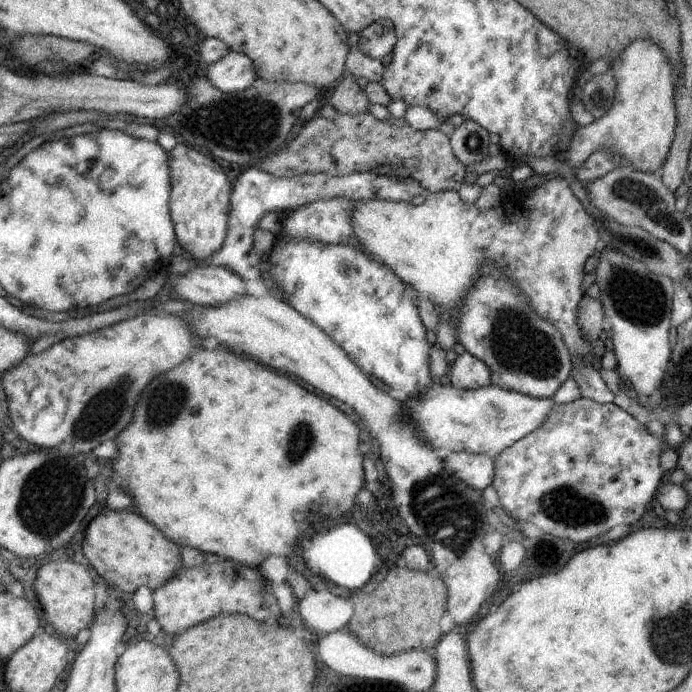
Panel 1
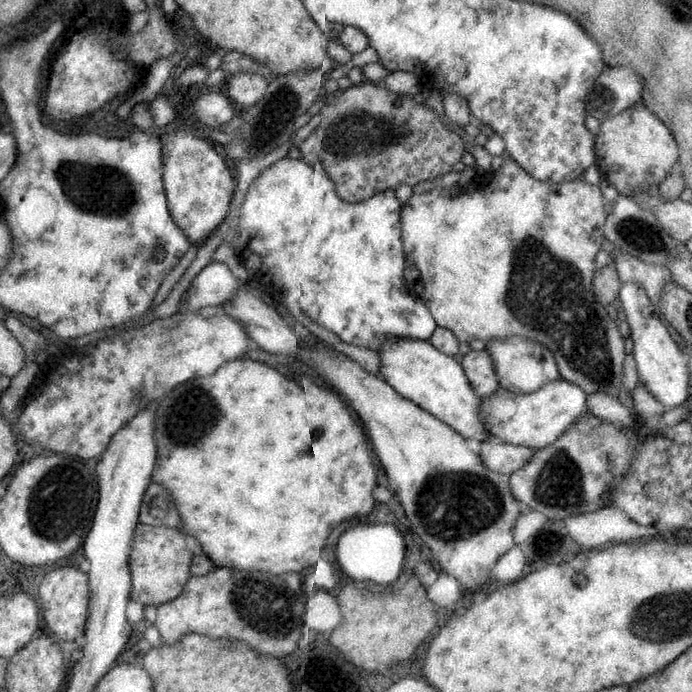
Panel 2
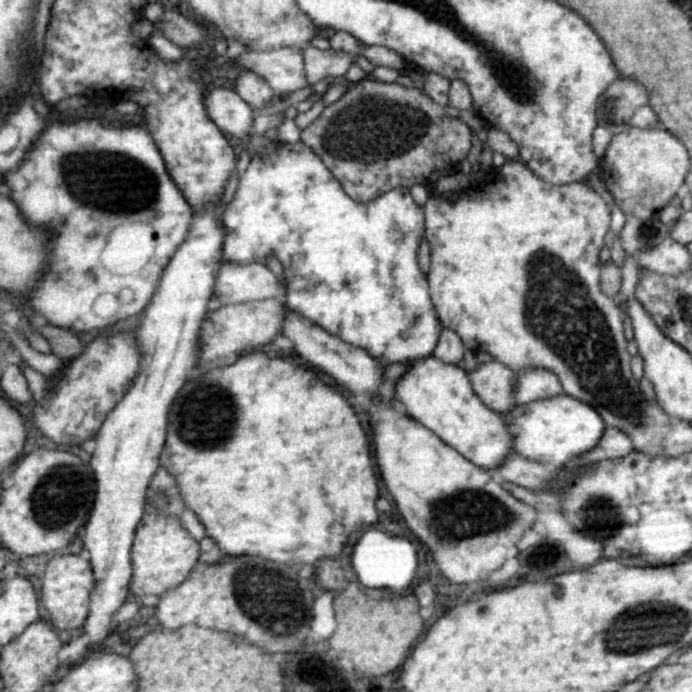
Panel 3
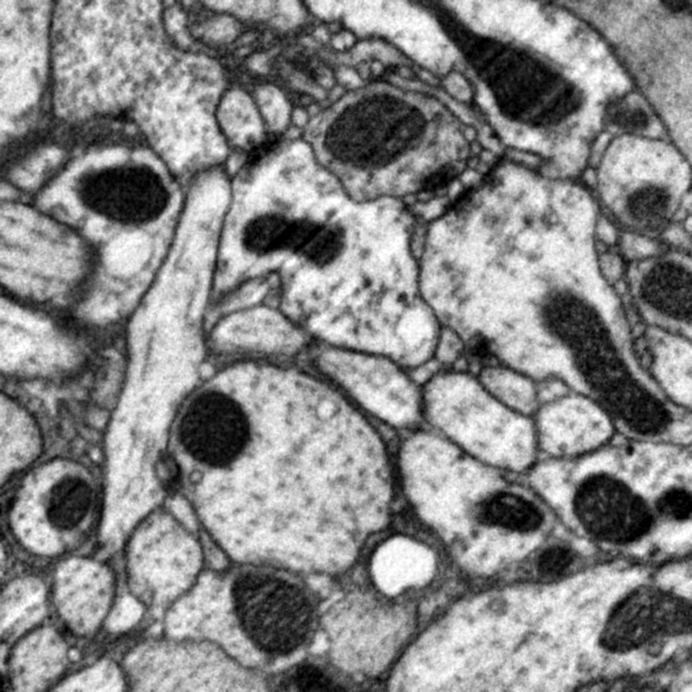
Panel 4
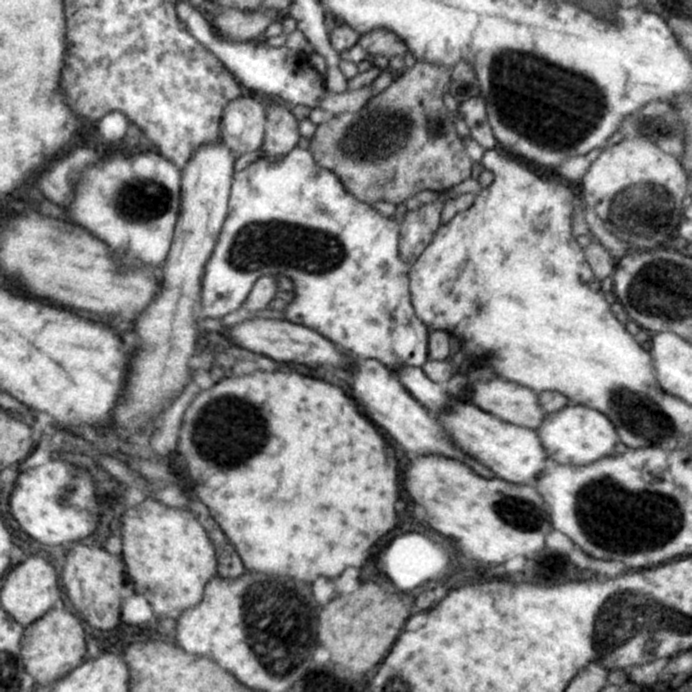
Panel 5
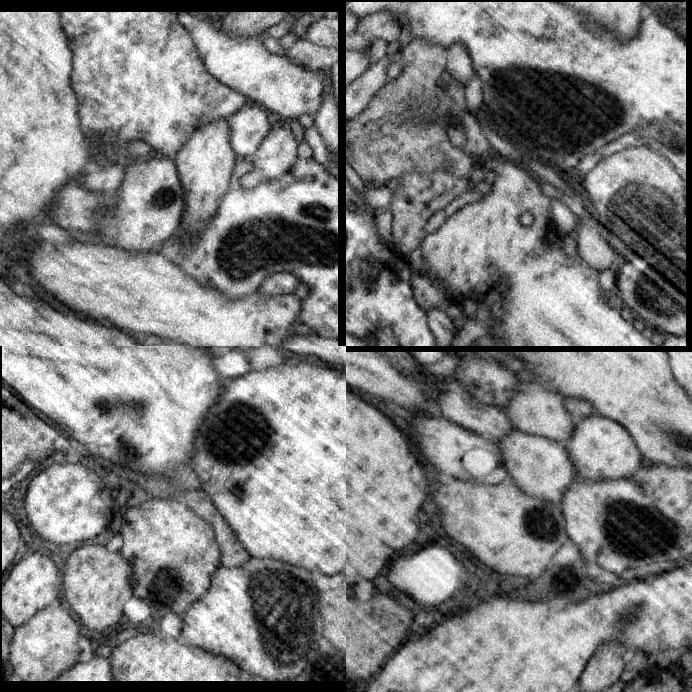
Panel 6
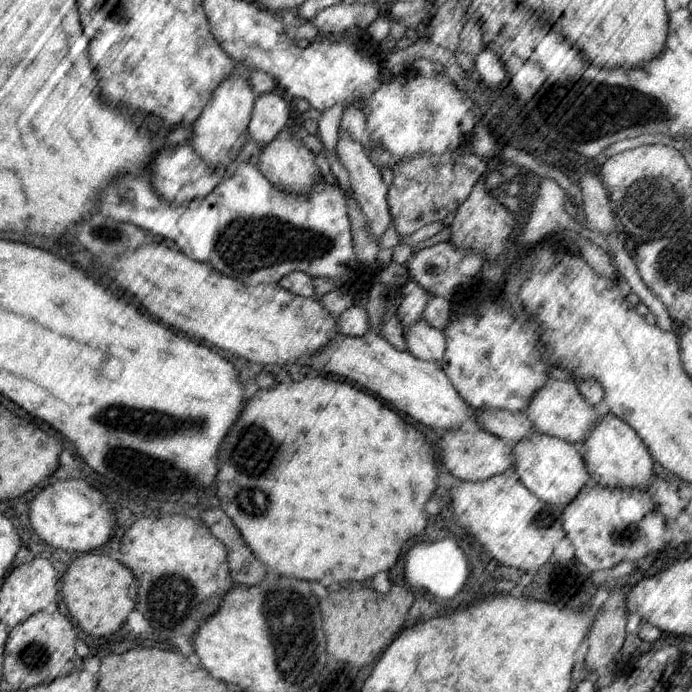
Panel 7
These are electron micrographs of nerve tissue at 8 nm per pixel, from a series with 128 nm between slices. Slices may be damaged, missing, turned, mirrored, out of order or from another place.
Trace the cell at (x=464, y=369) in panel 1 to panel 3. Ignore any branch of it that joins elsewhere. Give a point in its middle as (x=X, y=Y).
(x=497, y=385)

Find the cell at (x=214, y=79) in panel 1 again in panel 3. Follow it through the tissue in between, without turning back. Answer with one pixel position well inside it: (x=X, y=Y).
(x=249, y=87)

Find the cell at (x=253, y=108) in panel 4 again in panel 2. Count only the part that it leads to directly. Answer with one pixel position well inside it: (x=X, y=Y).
(x=214, y=110)

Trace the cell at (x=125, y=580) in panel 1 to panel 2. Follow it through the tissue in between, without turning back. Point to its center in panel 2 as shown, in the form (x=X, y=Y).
(x=161, y=563)

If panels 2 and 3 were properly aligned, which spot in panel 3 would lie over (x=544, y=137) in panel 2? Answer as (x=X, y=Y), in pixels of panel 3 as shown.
(x=548, y=141)

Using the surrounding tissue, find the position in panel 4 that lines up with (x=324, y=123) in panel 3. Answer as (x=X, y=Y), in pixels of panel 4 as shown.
(x=324, y=125)

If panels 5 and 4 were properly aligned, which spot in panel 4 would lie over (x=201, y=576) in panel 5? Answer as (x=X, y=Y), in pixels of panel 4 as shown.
(x=197, y=574)

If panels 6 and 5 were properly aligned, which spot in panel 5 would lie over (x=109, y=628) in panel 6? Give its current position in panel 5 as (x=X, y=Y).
(x=118, y=631)

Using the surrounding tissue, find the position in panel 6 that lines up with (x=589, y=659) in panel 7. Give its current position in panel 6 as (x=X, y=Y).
(x=598, y=668)

